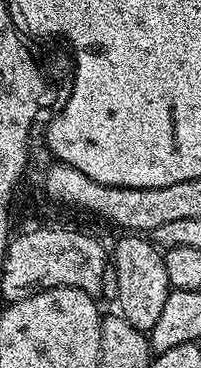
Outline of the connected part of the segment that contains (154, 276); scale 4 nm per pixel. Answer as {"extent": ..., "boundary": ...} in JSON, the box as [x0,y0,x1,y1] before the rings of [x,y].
{"extent":[113,233,173,333],"boundary":[[[123,233],[113,247],[113,279],[119,290],[118,314],[123,316],[133,329],[149,333],[153,325],[161,318],[161,309],[165,309],[165,301],[173,290],[169,281],[169,273],[165,273],[165,261],[160,248],[150,238],[139,233]]]}

